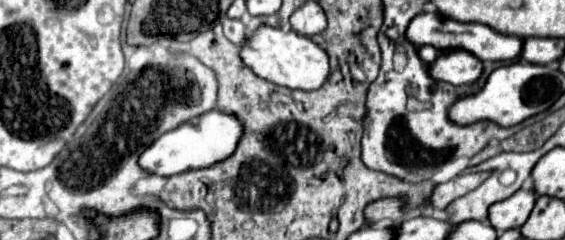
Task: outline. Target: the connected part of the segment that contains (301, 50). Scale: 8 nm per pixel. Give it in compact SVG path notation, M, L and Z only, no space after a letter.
M258 26L254 32L250 32L248 42L240 46L240 58L260 78L270 80L278 86L298 88L298 90L320 88L330 72L328 54L318 44L314 44L310 38L294 30L284 32L282 28L274 28L274 26Z

